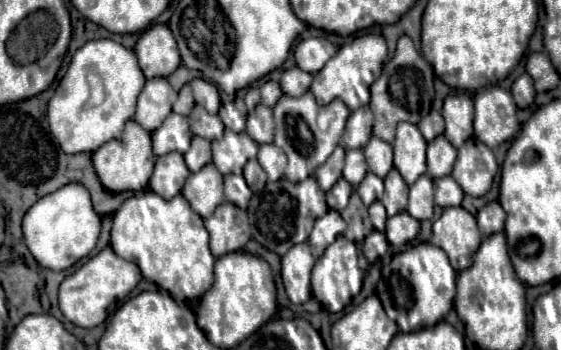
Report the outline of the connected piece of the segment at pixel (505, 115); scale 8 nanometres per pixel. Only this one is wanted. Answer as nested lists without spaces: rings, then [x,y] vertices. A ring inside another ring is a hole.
[[[491,85],[475,93],[475,119],[473,135],[491,149],[499,147],[503,141],[509,141],[519,131],[517,105],[509,91]]]

